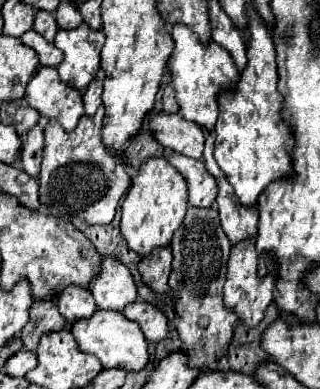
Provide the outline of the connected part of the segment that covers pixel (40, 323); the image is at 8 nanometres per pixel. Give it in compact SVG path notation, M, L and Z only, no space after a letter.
M34 301L30 307L30 323L24 325L20 339L24 341L24 349L34 351L44 333L62 329L66 329L66 319L58 313L54 301Z

